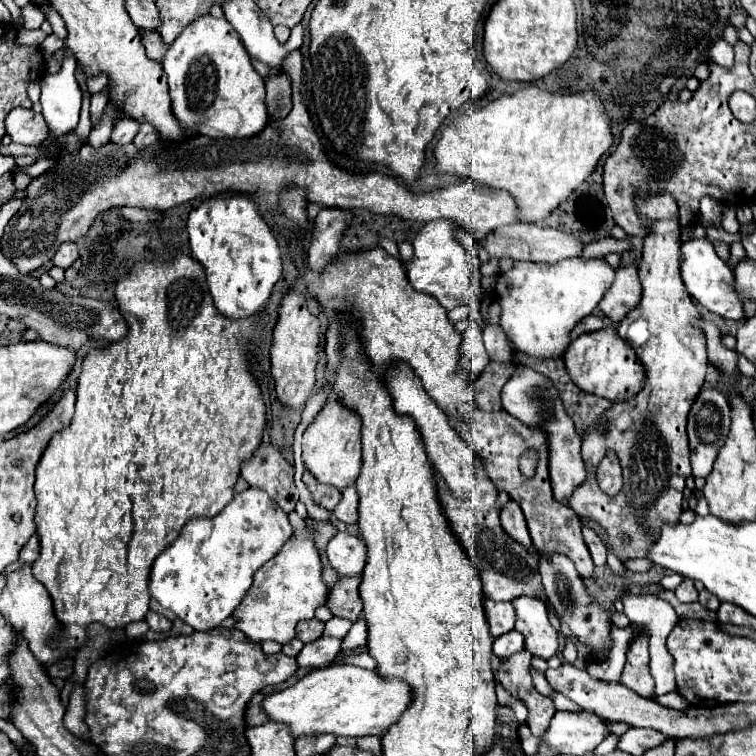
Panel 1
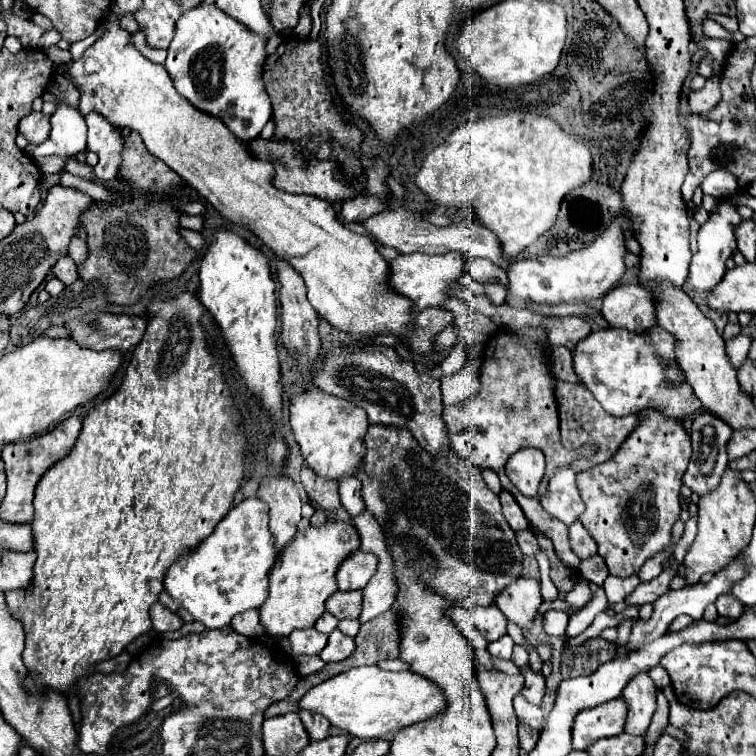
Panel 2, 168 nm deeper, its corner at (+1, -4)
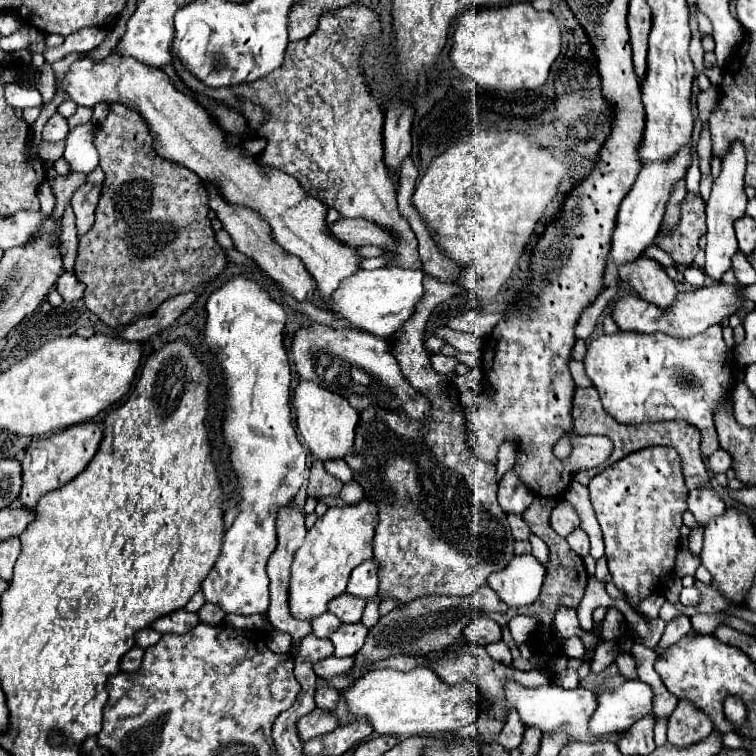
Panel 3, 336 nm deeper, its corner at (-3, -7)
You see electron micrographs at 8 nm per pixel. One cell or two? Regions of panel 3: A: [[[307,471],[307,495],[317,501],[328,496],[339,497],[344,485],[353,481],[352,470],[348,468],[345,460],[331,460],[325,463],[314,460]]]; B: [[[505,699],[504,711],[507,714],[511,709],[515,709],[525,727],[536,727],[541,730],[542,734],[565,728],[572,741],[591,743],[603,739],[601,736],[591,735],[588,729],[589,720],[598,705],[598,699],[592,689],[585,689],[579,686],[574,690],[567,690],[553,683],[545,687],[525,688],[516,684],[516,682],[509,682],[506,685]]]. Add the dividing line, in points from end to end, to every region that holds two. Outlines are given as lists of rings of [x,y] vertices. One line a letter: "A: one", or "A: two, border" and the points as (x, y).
A: two, border (324, 463), (323, 466), (344, 484)
B: one

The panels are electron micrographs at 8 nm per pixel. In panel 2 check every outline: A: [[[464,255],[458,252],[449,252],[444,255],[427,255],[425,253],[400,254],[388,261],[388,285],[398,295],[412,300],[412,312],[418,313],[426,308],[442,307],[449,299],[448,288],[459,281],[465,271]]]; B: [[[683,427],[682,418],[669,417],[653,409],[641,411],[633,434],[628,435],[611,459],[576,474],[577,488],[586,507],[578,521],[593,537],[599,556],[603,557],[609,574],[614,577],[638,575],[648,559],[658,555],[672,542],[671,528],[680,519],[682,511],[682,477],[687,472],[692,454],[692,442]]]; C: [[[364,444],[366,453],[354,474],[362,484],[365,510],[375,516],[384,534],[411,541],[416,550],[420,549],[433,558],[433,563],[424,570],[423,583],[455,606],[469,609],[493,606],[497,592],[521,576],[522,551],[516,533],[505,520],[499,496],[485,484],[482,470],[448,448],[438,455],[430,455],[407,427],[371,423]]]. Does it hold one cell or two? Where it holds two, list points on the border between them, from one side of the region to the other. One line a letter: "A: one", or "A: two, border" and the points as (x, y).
A: one
B: one
C: one

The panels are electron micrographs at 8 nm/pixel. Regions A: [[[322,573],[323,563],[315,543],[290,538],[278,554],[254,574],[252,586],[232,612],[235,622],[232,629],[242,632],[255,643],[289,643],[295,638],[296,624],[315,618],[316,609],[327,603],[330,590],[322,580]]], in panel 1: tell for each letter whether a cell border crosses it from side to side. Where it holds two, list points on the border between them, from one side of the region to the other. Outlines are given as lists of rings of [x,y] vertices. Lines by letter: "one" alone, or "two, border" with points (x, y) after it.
A: one

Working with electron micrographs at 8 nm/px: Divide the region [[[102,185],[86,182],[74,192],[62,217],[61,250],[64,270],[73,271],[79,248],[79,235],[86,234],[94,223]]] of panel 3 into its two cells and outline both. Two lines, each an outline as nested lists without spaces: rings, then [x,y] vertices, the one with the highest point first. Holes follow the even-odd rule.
[[[86,182],[74,192],[70,204],[76,218],[76,230],[78,234],[86,234],[94,223],[95,210],[100,200],[102,185],[94,185]]]
[[[67,204],[62,217],[61,250],[64,270],[73,271],[79,248],[79,235],[76,230],[76,218],[71,204]]]

